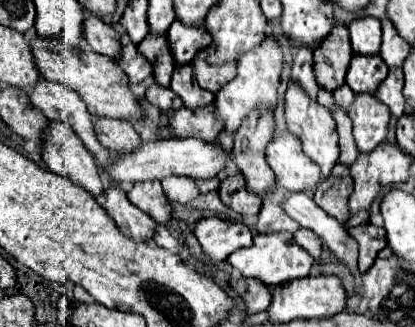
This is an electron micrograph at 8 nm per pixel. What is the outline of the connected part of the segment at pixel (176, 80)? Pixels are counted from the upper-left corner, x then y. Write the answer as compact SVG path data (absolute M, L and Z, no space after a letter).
M187 63L185 67L181 67L179 71L173 73L171 79L171 91L175 91L175 95L179 95L179 99L183 101L183 105L187 109L199 109L199 107L207 107L213 103L215 95L201 89L195 79L193 79L193 63Z

